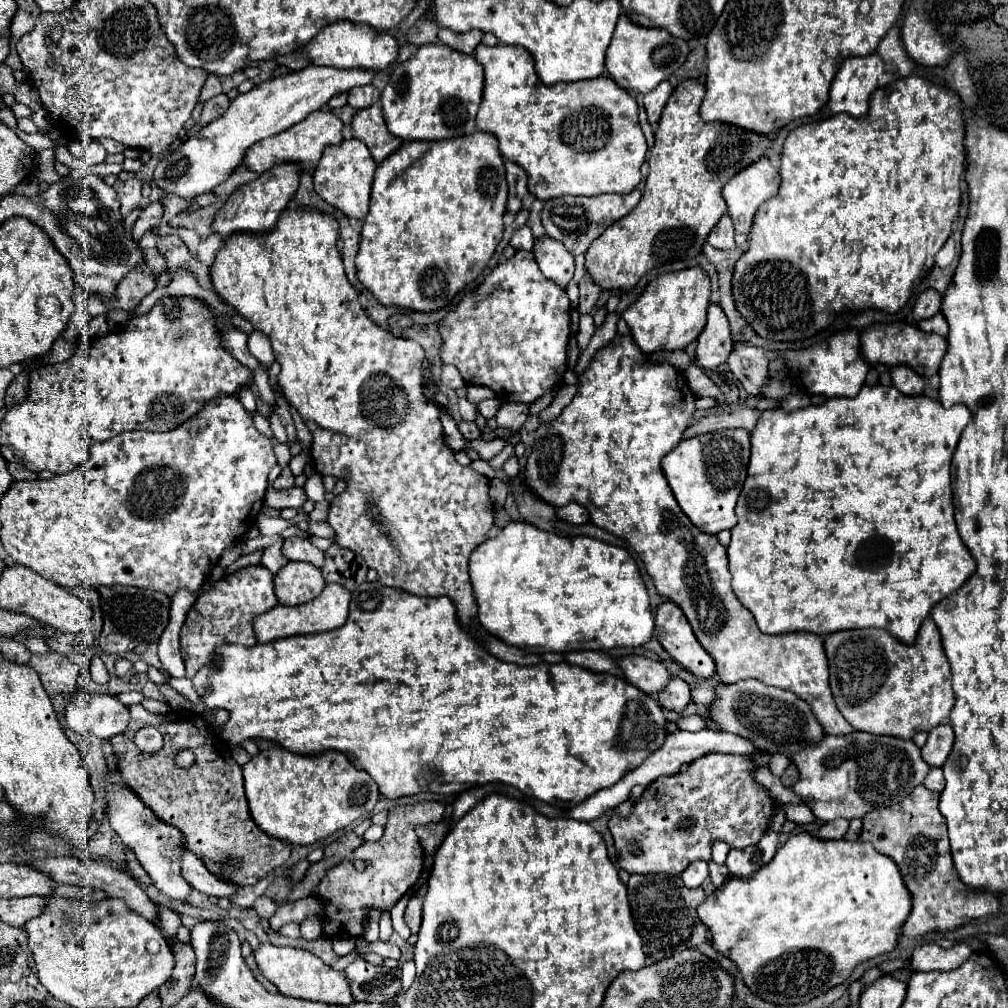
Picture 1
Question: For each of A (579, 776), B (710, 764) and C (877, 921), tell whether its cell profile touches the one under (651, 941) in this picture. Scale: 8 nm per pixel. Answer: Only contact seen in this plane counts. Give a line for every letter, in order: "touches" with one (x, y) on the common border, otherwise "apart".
A: apart
B: touches (655, 873)
C: touches (701, 920)

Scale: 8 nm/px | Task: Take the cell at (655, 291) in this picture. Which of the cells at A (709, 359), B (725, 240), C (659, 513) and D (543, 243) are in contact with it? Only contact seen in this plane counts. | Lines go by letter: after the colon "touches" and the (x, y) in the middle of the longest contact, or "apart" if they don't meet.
A: touches (706, 320)
B: apart
C: touches (636, 345)
D: apart

